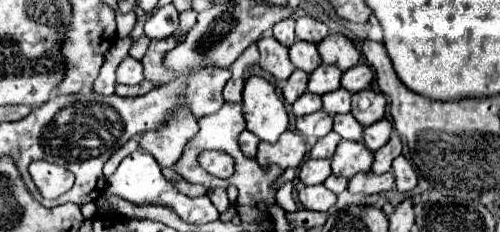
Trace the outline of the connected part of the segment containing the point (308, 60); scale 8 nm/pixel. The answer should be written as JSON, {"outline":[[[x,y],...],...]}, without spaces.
{"outline":[[[296,41],[292,47],[290,47],[290,61],[306,71],[306,73],[312,73],[320,63],[320,55],[318,55],[318,49],[314,43],[308,43],[308,41]]]}

